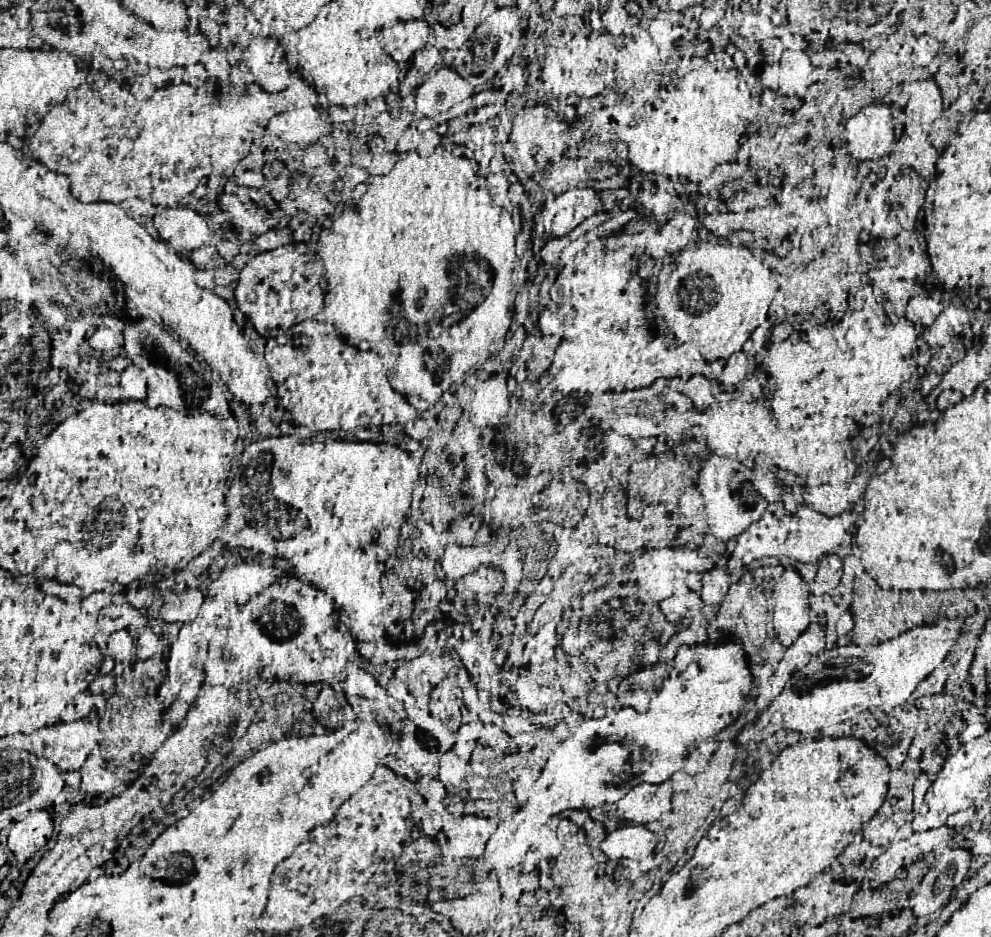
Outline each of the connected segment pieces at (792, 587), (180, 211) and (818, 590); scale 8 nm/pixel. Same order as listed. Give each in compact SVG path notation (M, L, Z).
M786 568L780 576L778 588L774 592L772 626L776 640L786 646L806 624L812 610L808 604L808 592L802 578L792 568Z
M168 206L154 216L154 234L176 248L192 250L209 242L207 222L186 206Z
M834 554L822 556L820 562L818 562L818 568L816 568L812 592L816 596L830 594L836 588L836 584L840 582L840 574L842 574L842 562L840 562L840 558L834 556Z

